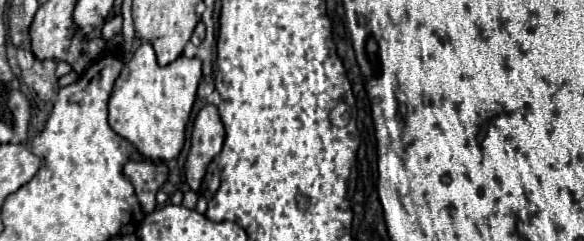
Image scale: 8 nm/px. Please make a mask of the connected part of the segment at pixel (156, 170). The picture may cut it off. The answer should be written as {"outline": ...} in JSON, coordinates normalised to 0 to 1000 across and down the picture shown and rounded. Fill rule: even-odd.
{"outline":[[[221,668],[214,685],[214,726],[228,751],[231,801],[238,842],[245,851],[248,884],[265,867],[265,809],[279,776],[289,734],[289,701],[276,668]]]}

